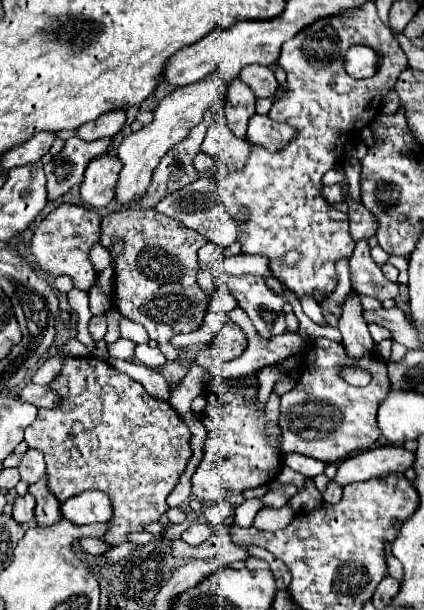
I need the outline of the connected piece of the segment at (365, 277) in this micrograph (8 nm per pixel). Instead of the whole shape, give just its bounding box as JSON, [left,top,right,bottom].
[350,240,400,302]

